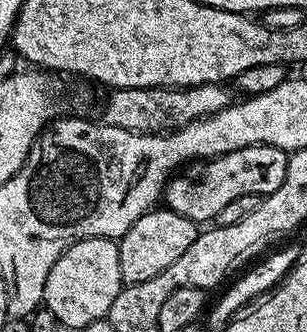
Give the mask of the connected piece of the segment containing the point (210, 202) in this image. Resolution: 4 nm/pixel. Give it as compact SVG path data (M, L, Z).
M250 145L241 151L229 151L220 157L212 157L203 164L182 166L168 181L162 200L166 208L177 215L185 215L185 219L196 223L210 222L217 211L222 211L240 195L266 195L277 191L277 187L285 183L288 156L286 149L278 149L272 145Z

